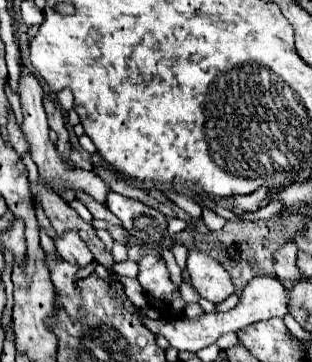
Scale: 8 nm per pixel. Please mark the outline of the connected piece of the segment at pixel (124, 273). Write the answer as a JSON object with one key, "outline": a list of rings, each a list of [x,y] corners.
{"outline":[[[123,261],[121,263],[115,263],[115,273],[119,277],[137,277],[137,263],[135,261]]]}

